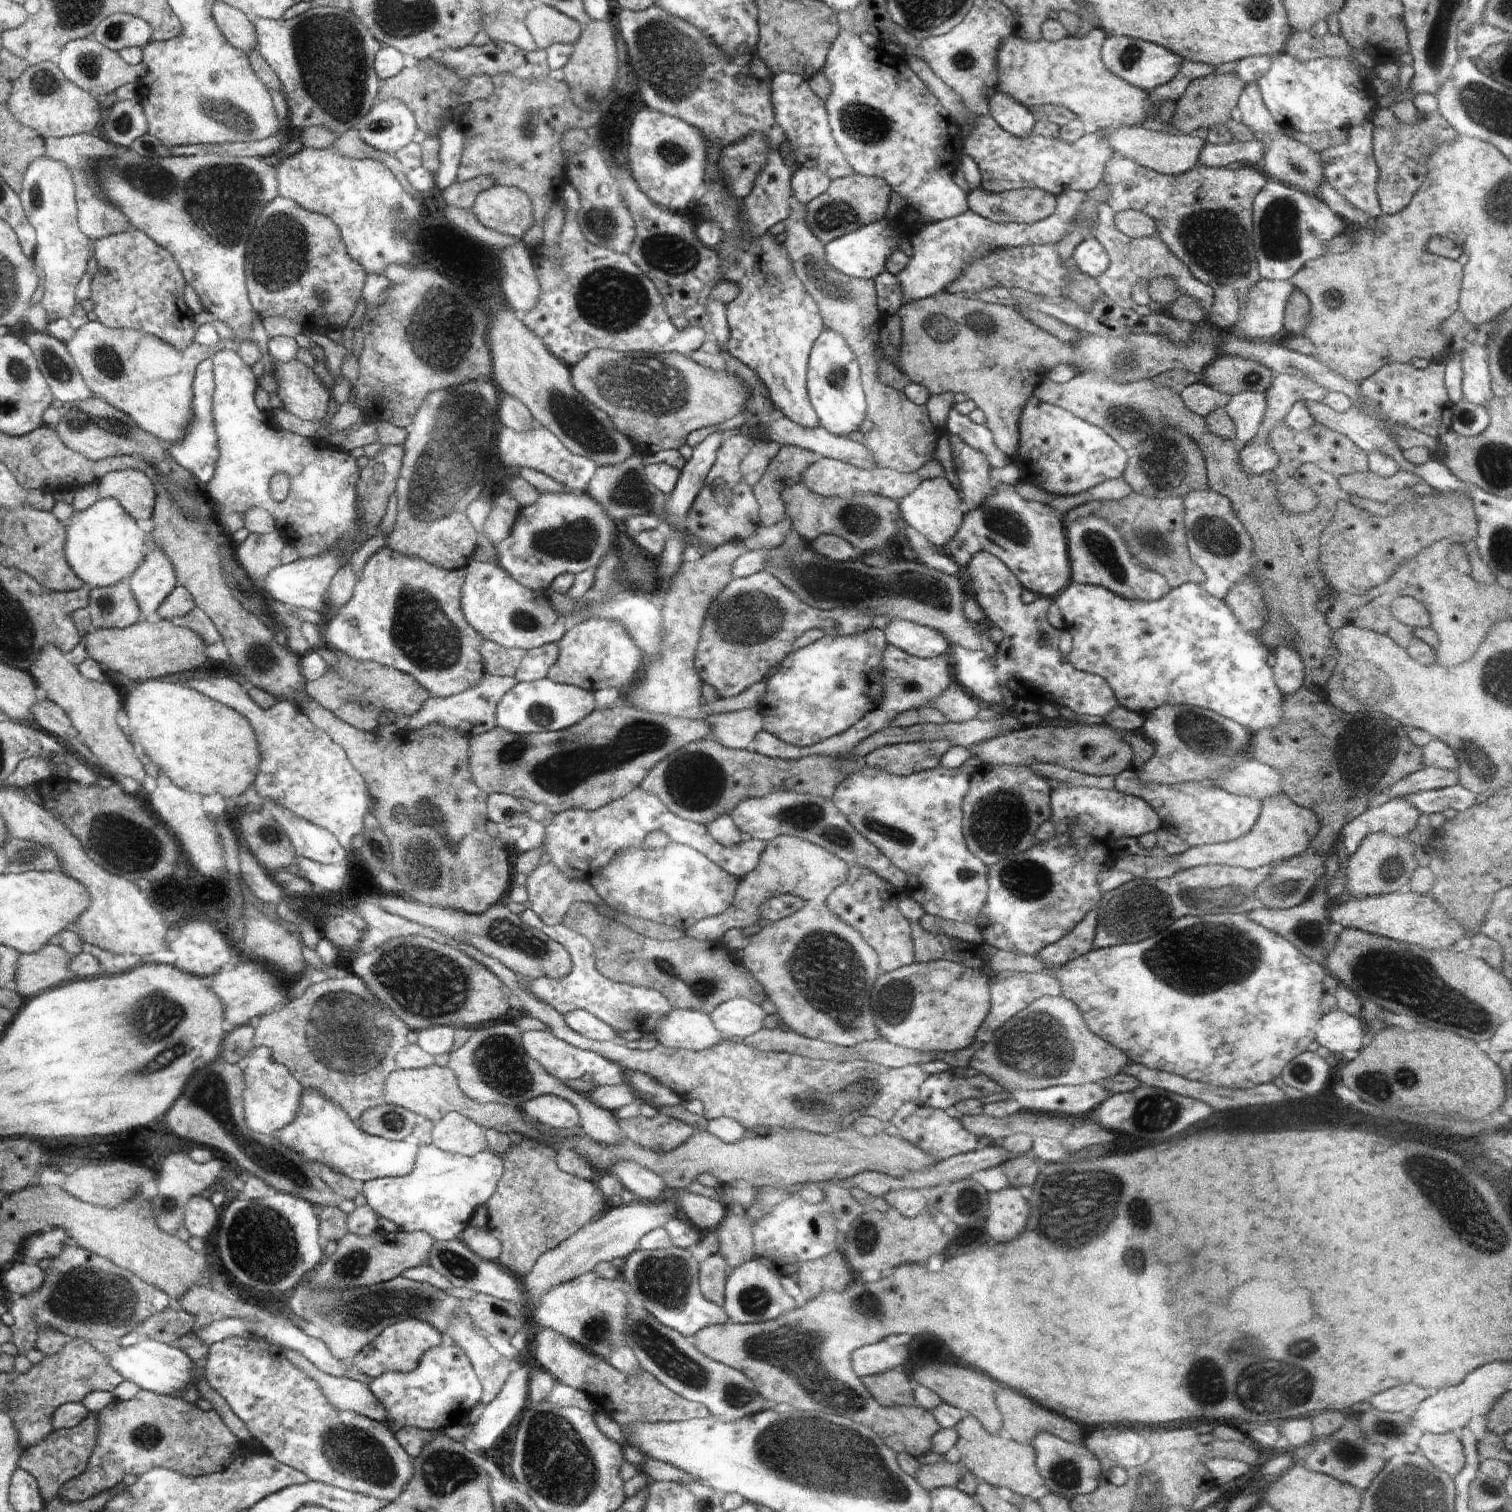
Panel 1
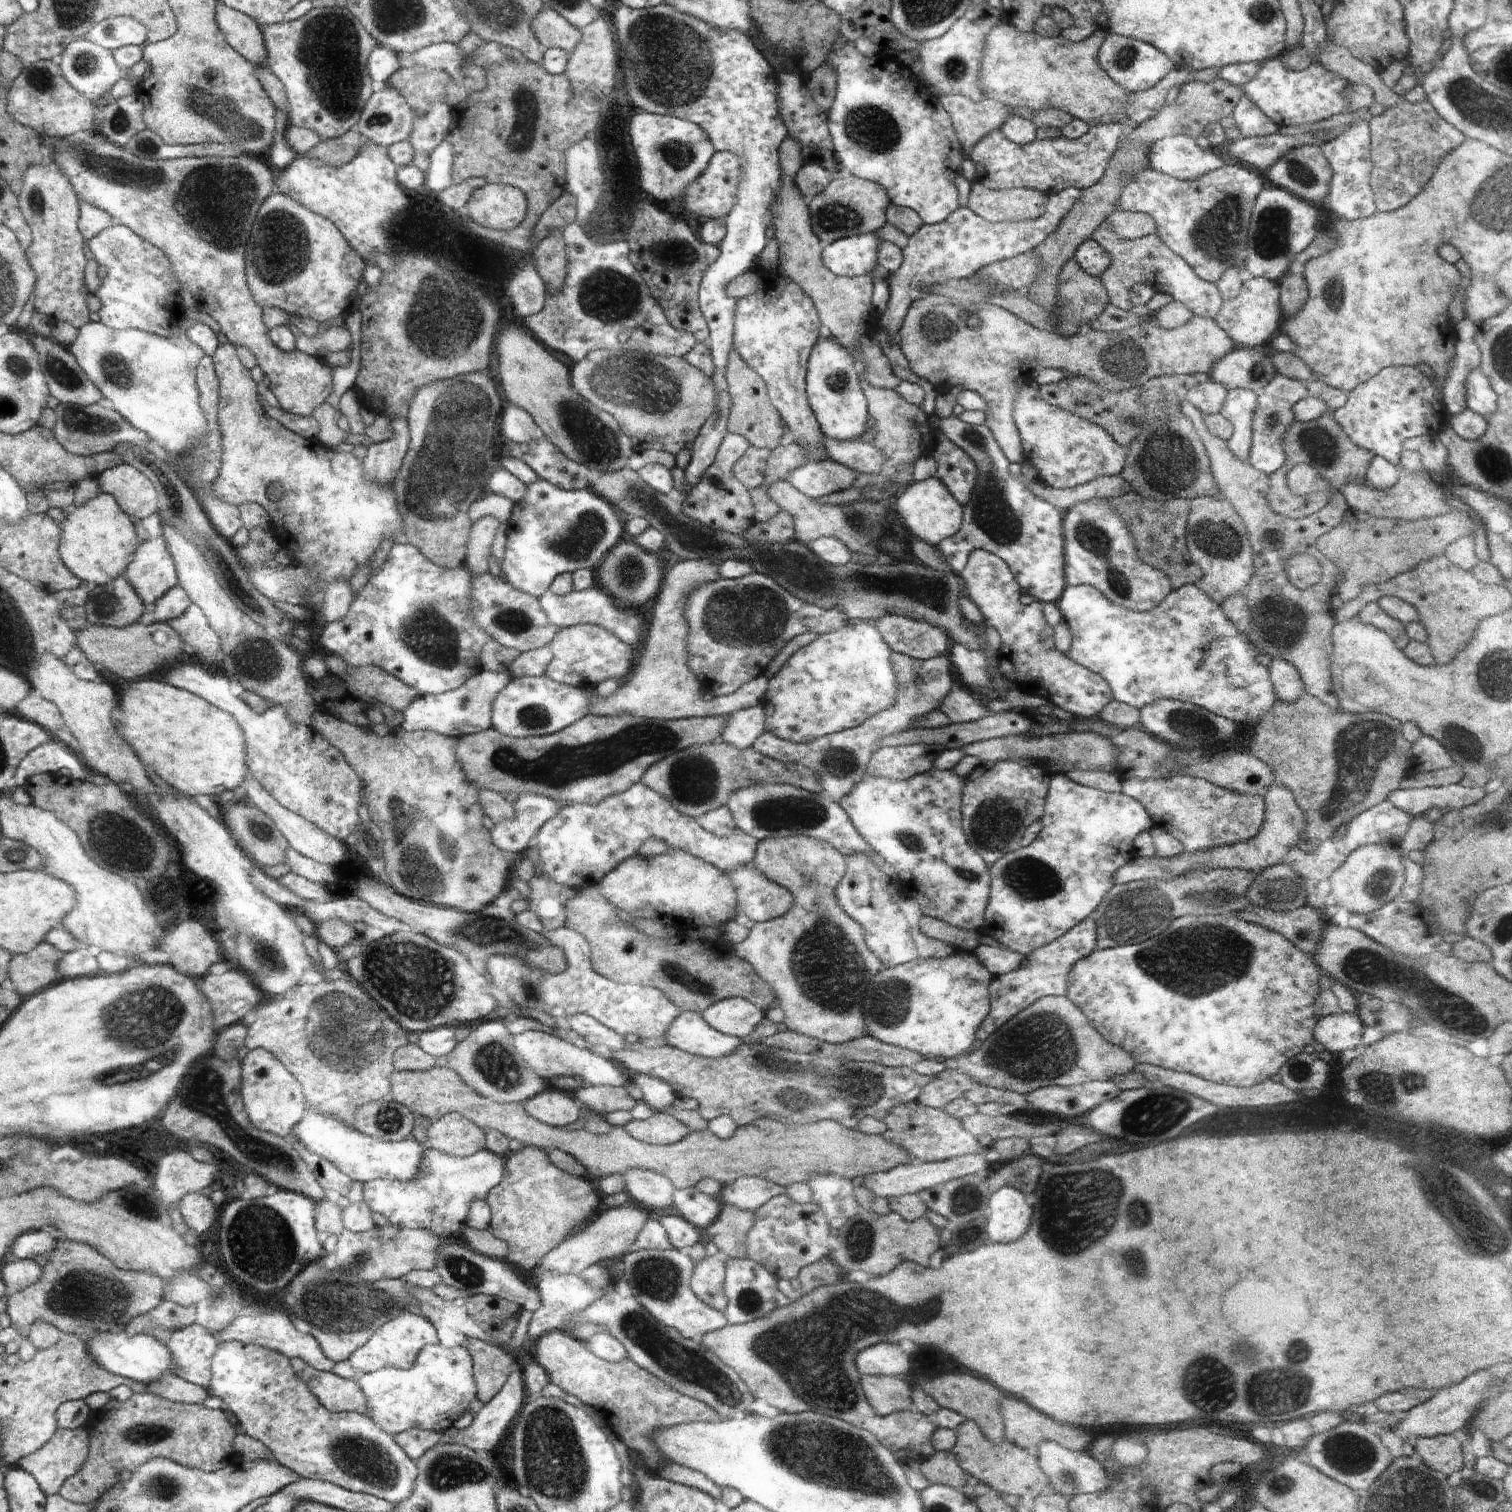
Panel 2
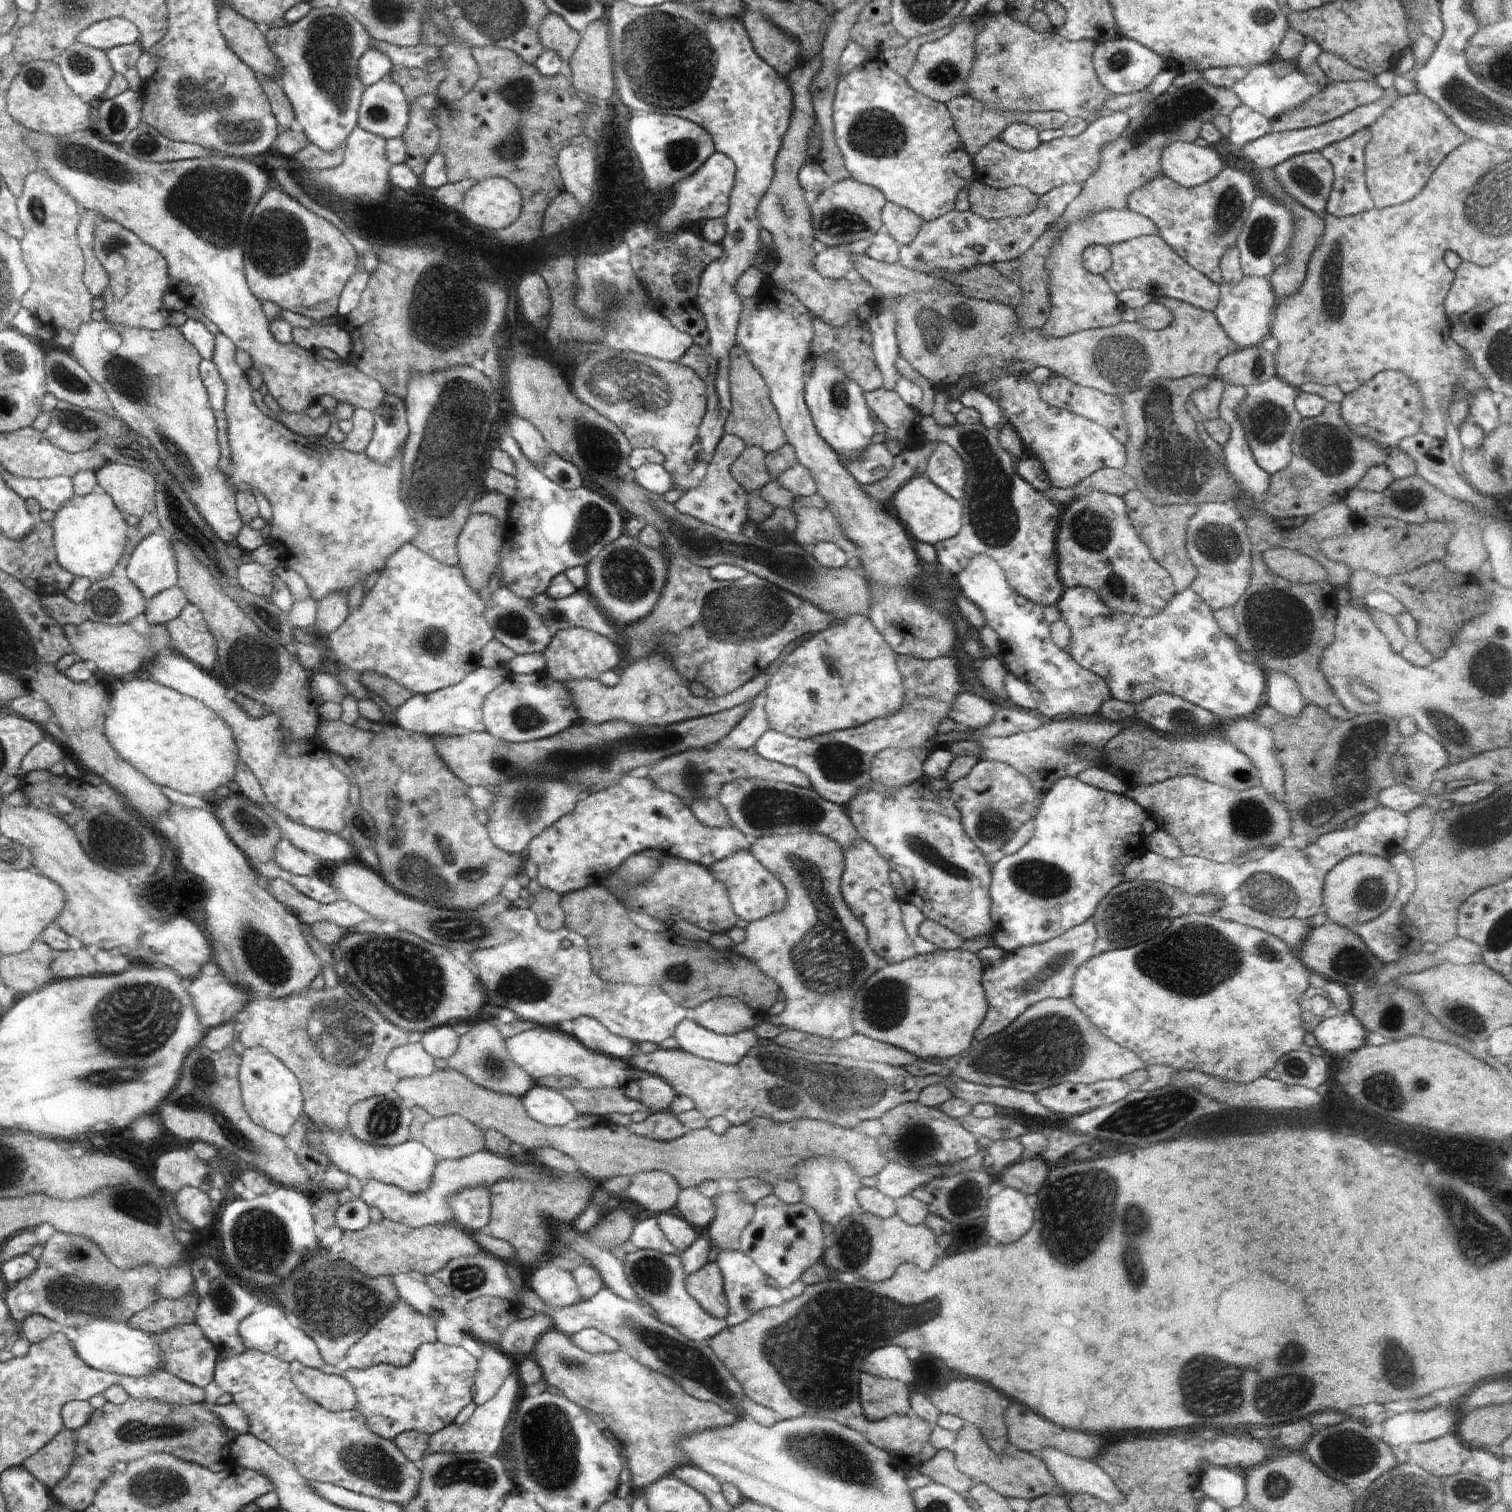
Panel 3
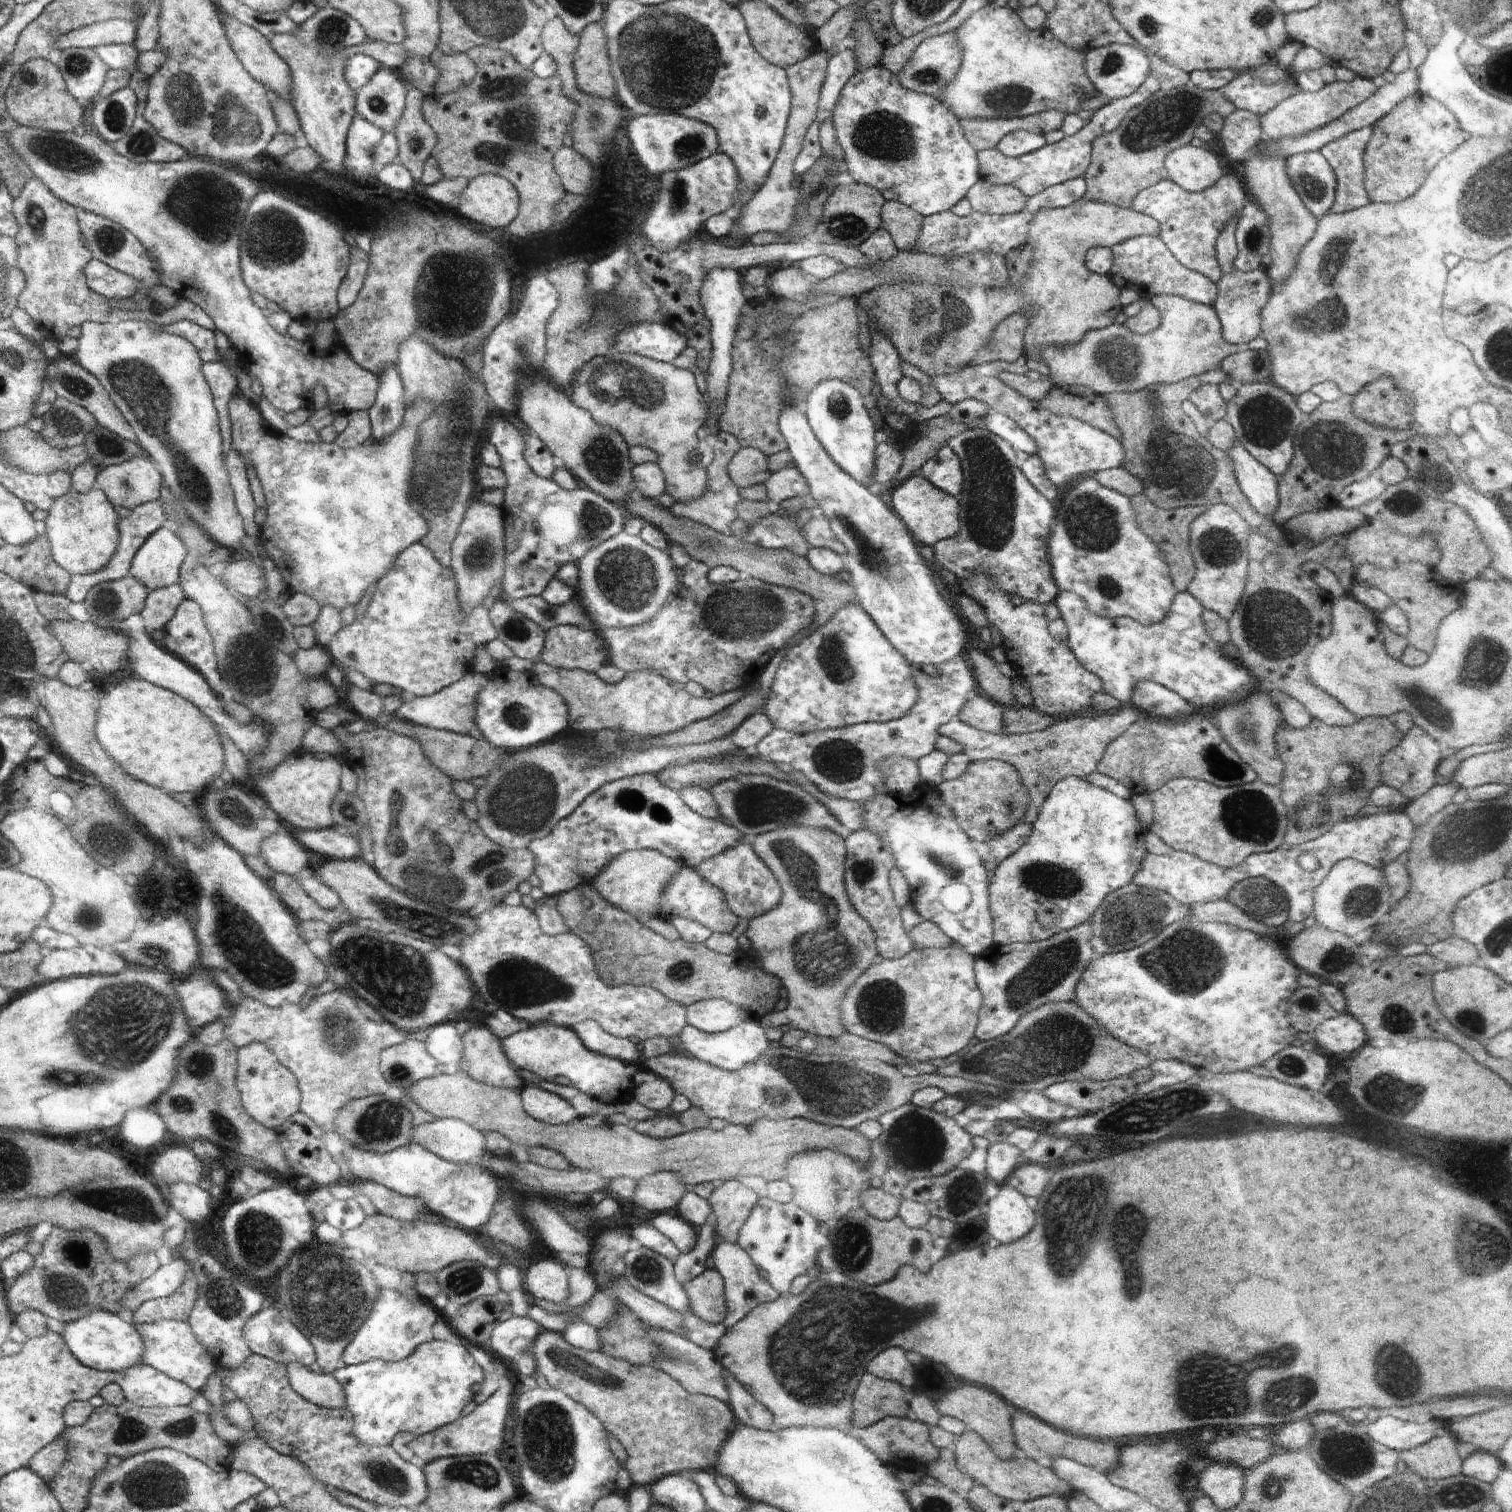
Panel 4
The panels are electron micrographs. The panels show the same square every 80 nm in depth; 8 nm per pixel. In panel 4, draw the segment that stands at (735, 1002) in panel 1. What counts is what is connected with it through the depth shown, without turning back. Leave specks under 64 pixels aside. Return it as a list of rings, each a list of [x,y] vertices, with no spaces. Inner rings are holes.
[[[708,999],[686,1008],[688,1024],[707,1033],[719,1033],[738,1026],[748,1014],[726,999]]]

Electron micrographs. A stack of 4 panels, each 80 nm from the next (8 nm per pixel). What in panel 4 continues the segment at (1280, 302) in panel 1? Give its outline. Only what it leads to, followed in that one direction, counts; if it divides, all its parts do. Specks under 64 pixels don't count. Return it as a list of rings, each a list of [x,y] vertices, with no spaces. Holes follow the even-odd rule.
[[[1236,269],[1217,280],[1217,297],[1214,310],[1218,315],[1223,337],[1233,345],[1245,345],[1261,332],[1261,310],[1271,295],[1270,278],[1265,269],[1254,272],[1238,272]]]

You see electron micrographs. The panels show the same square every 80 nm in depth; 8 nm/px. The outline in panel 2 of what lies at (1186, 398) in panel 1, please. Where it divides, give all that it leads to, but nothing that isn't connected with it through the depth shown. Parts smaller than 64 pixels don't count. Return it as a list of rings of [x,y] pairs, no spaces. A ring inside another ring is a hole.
[[[1210,378],[1188,389],[1185,398],[1204,414],[1220,413],[1222,405],[1224,404],[1228,390],[1220,383],[1215,383]]]

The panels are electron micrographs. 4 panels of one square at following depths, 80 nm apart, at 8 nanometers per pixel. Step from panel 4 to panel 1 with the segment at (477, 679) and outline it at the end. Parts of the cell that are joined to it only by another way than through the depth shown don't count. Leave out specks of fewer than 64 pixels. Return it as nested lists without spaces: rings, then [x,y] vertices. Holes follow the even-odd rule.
[[[485,674],[483,681],[473,689],[446,698],[431,696],[430,700],[425,700],[421,710],[411,716],[410,723],[406,728],[408,730],[420,730],[429,724],[443,724],[452,730],[466,734],[470,738],[478,733],[488,732],[498,726],[496,720],[498,703],[516,683],[518,680],[515,676],[499,677]]]

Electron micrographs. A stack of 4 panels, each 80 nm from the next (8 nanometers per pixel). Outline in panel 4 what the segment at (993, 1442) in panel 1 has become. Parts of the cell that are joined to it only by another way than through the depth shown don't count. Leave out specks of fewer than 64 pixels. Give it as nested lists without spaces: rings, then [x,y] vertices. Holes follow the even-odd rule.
[[[968,1430],[966,1434],[958,1435],[952,1449],[955,1452],[958,1470],[962,1474],[968,1475],[974,1482],[984,1485],[992,1494],[998,1494],[1002,1498],[1026,1502],[1026,1500],[1034,1500],[1038,1496],[1050,1496],[1050,1494],[1064,1496],[1070,1490],[1070,1486],[1064,1480],[1060,1480],[1050,1468],[1044,1468],[1034,1460],[1020,1462],[1016,1458],[1010,1458],[1010,1460],[998,1460],[994,1464],[996,1456],[976,1432]]]

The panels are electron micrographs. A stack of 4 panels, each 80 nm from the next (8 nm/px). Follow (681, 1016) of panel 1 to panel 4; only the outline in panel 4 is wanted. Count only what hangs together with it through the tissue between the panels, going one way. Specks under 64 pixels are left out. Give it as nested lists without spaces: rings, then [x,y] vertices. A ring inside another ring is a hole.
[[[751,1018],[744,1020],[738,1026],[719,1033],[707,1033],[686,1024],[686,1028],[682,1028],[682,1032],[680,1032],[680,1038],[682,1038],[686,1050],[694,1058],[729,1071],[738,1071],[744,1066],[754,1063],[769,1043],[764,1029],[757,1020]]]

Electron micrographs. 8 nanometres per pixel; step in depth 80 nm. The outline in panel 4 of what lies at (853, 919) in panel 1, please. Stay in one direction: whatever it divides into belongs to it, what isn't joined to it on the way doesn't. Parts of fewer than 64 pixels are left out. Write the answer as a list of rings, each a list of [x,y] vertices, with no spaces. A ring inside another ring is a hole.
[[[858,829],[845,839],[846,894],[856,912],[868,922],[875,934],[880,959],[899,959],[913,949],[913,942],[901,922],[901,906],[895,903],[890,884],[890,872],[895,868],[895,858],[882,848],[883,842],[875,832]]]

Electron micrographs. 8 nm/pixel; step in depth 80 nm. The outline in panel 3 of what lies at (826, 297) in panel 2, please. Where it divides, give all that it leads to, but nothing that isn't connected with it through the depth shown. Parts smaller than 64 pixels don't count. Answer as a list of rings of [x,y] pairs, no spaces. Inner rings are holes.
[[[821,55],[815,56],[802,67],[794,67],[786,76],[793,94],[793,112],[786,134],[783,136],[775,160],[775,173],[770,188],[763,196],[758,207],[762,226],[772,234],[772,248],[777,258],[777,266],[768,276],[779,287],[792,291],[803,305],[811,310],[814,317],[822,319],[834,327],[840,326],[851,317],[859,318],[858,309],[874,296],[875,289],[865,281],[854,282],[842,279],[831,279],[822,276],[814,266],[817,253],[812,247],[814,232],[812,231],[811,209],[805,201],[804,190],[799,186],[799,172],[805,165],[807,143],[811,128],[816,124],[815,110],[810,98],[812,78],[821,67]]]

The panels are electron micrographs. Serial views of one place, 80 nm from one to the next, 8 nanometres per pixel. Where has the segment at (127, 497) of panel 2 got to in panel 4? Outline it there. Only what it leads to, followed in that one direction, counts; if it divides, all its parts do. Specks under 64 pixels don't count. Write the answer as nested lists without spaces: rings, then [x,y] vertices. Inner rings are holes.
[[[148,456],[104,467],[97,471],[95,479],[96,487],[120,508],[132,511],[161,498],[161,471]]]

